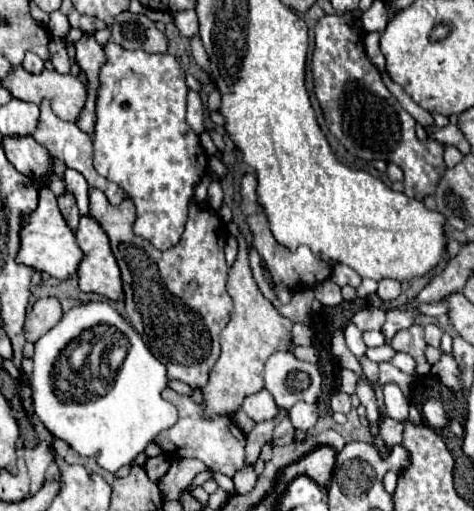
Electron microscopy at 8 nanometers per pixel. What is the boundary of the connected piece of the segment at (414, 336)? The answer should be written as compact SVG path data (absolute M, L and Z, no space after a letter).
M412 324L410 328L404 328L404 330L398 330L396 336L392 338L392 348L398 350L398 352L408 352L412 354L416 360L418 360L418 374L424 376L430 372L430 364L426 362L424 358L424 350L426 350L426 344L424 344L424 334L422 334L422 326L418 324Z

